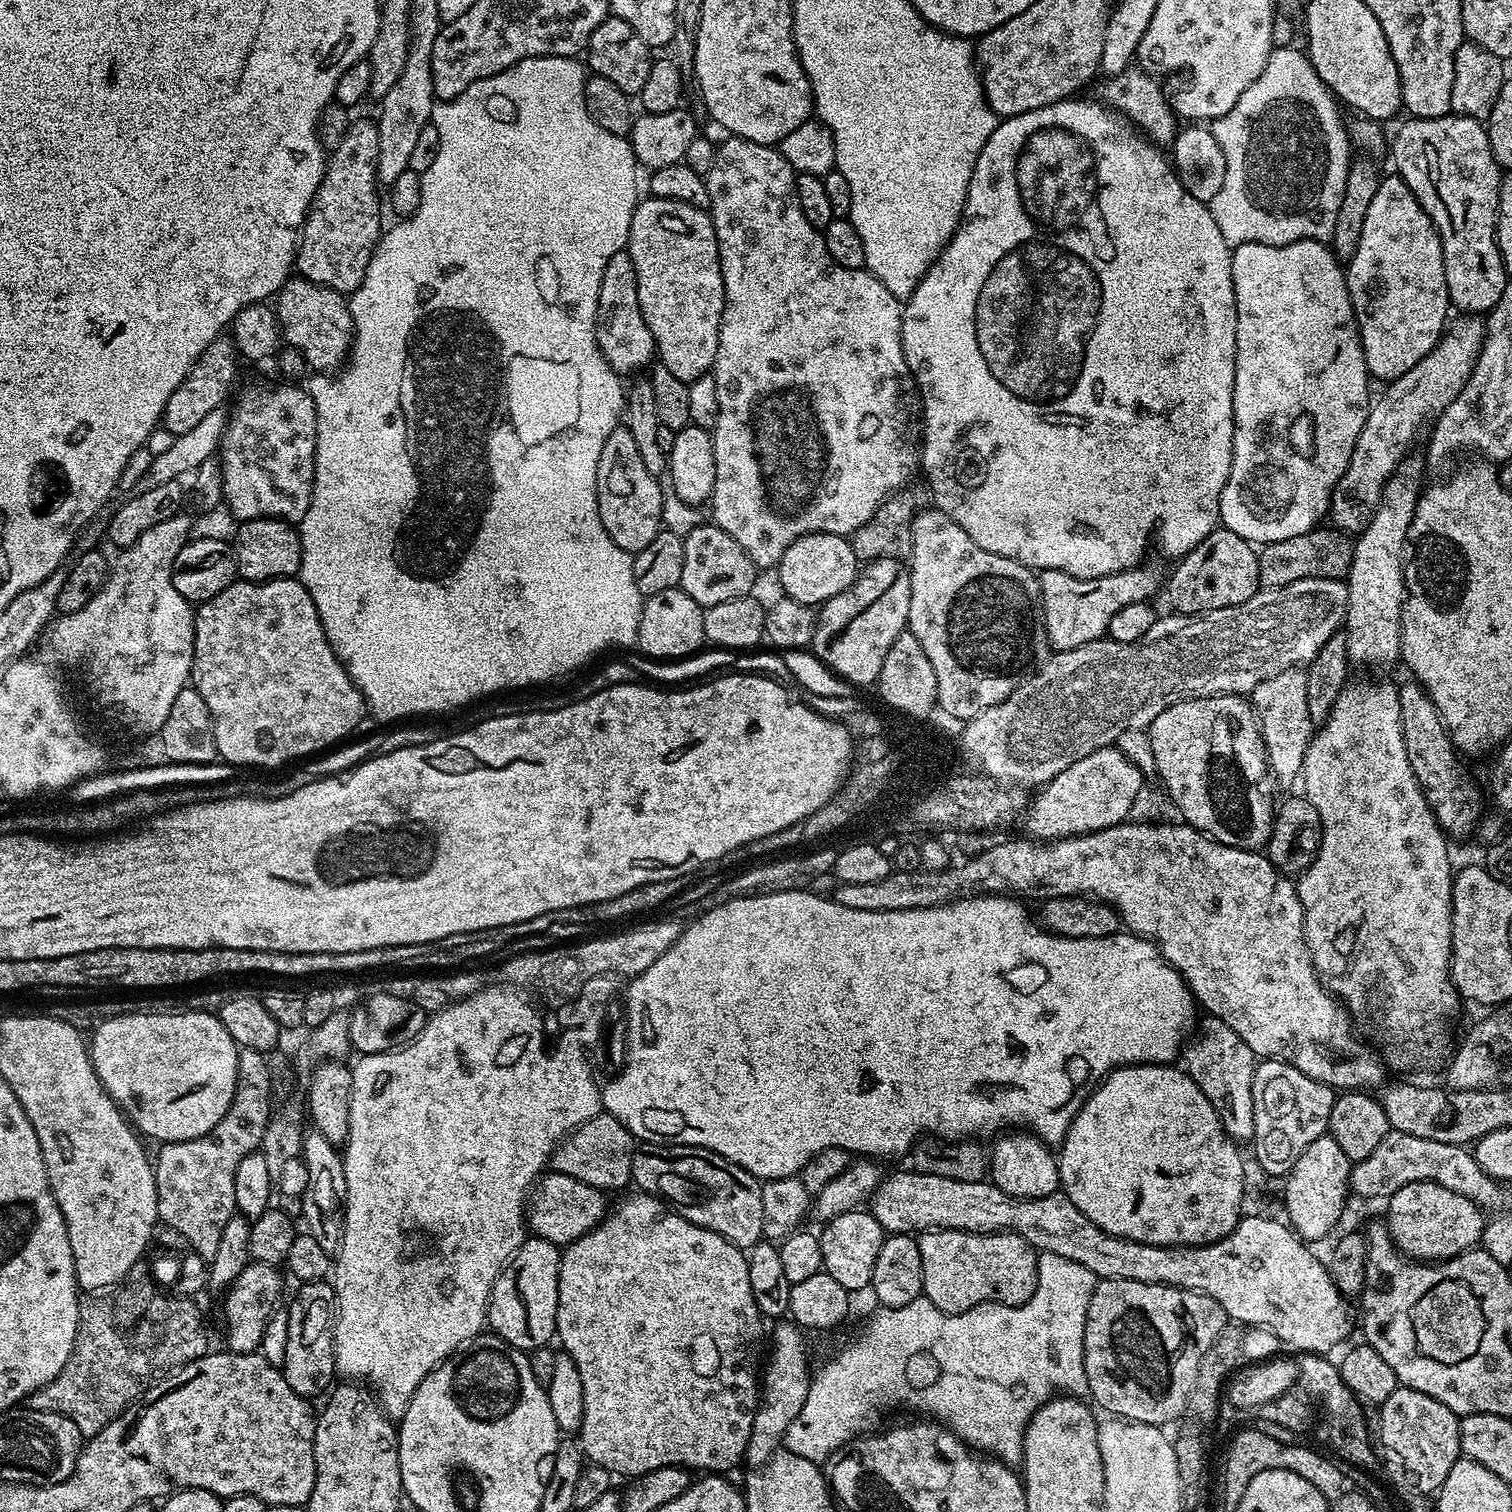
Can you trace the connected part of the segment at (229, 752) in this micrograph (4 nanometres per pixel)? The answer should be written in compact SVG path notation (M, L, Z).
M243 578L237 579L230 586L226 586L226 590L214 594L214 598L203 601L195 609L195 614L194 662L192 663L190 684L191 687L198 690L198 694L202 694L202 699L206 701L206 710L210 710L210 718L214 726L214 738L216 739L216 750L219 759L223 763L233 766L245 764L248 768L276 768L279 764L286 763L287 760L296 760L299 756L310 755L311 752L321 751L320 753L323 753L325 750L339 745L344 740L342 739L343 736L350 735L359 726L360 719L366 716L365 698L356 688L352 675L349 674L342 661L334 654L334 650L326 638L326 630L322 630L322 622L318 618L314 598L310 598L306 586L301 584L299 579L285 578L263 582L253 582Z

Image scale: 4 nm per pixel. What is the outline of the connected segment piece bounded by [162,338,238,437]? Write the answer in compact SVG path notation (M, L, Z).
M218 338L210 342L210 346L202 350L194 366L178 386L178 390L170 394L170 402L166 402L166 410L162 417L162 427L174 437L178 437L197 426L210 411L221 407L232 388L232 383L236 380L236 360L238 361L238 353L231 339Z

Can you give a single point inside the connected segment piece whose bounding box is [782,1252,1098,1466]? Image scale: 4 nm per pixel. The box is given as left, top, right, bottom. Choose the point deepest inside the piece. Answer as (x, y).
(983, 1373)

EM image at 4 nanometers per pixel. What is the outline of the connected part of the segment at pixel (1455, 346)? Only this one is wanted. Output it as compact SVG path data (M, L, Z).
M1460 314L1457 320L1445 327L1440 341L1436 343L1436 348L1418 366L1406 370L1402 378L1391 381L1388 388L1380 397L1375 397L1374 403L1369 407L1368 417L1362 426L1362 434L1358 434L1358 442L1354 446L1354 454L1350 454L1350 462L1338 482L1334 486L1332 495L1332 506L1330 509L1331 527L1345 534L1359 534L1374 518L1374 514L1380 505L1380 499L1384 493L1386 482L1390 474L1400 465L1400 461L1413 451L1412 443L1416 440L1416 435L1423 430L1424 424L1431 422L1435 416L1440 416L1452 403L1455 402L1456 396L1464 392L1464 387L1468 384L1472 372L1477 371L1476 360L1480 357L1480 352L1484 349L1484 338L1486 335L1486 324L1479 315Z

